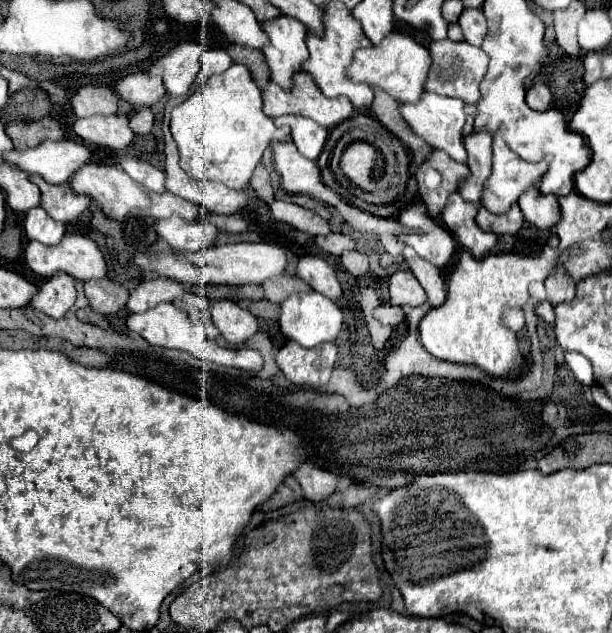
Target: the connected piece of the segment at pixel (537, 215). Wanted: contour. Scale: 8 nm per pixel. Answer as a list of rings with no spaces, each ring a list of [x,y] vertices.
[[[532,187],[528,189],[528,193],[524,193],[518,201],[522,213],[524,213],[524,219],[542,229],[542,231],[548,231],[552,227],[558,225],[560,221],[560,205],[558,205],[558,199],[554,195],[542,195],[538,191],[538,187]]]

